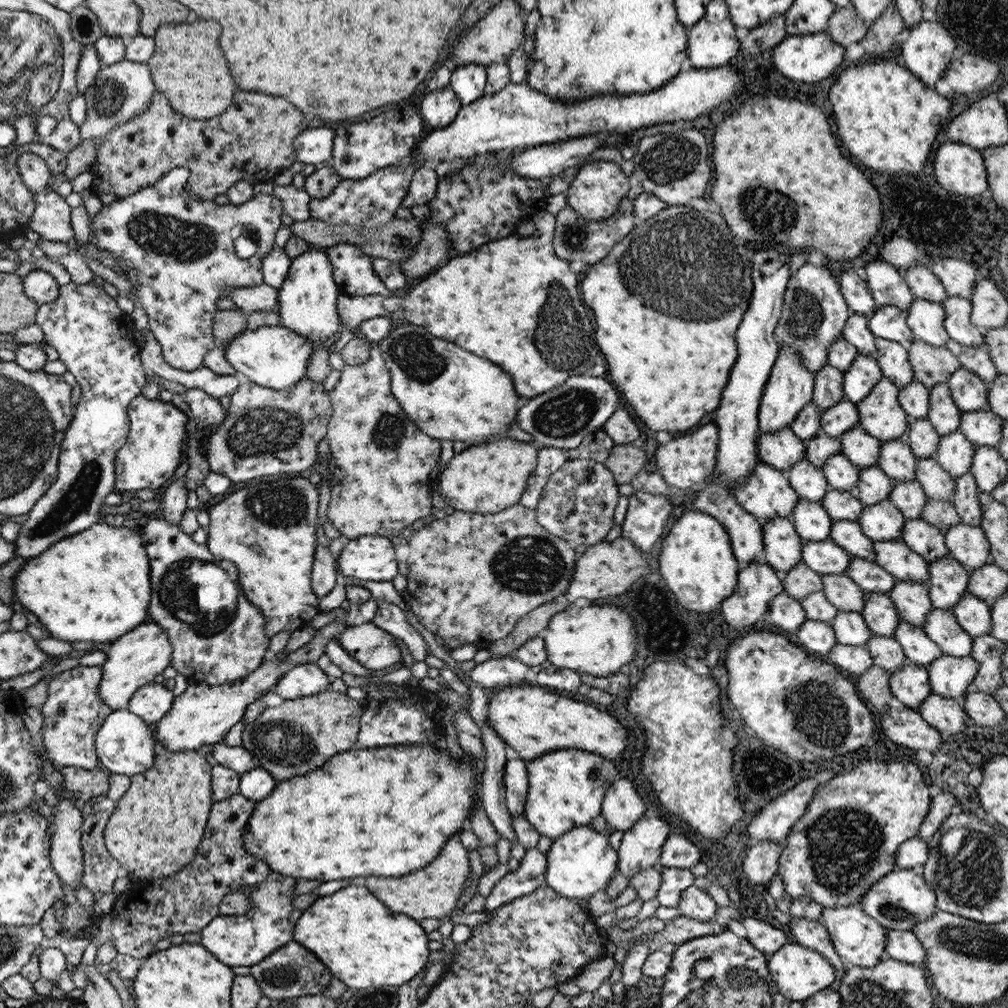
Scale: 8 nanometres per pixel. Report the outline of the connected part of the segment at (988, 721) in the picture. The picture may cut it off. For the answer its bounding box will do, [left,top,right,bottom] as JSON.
[960,689,1005,728]

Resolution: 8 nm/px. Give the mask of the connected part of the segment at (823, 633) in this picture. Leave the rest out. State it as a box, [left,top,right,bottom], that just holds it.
[795,618,837,659]

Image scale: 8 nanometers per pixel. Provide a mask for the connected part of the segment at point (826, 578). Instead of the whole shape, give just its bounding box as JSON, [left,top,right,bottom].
[823,574,864,612]

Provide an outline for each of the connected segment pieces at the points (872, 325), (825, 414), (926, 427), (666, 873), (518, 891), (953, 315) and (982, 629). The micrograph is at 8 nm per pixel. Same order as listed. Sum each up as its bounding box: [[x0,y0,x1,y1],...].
[[867,305,915,350],[819,398,858,438],[903,418,939,458],[655,868,695,908],[485,834,552,911],[941,296,985,347],[951,592,991,639]]

